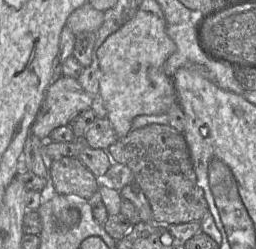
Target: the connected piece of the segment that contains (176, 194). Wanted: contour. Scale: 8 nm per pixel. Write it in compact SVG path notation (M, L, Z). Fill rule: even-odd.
M153 123L132 129L117 139L107 153L112 162L126 165L132 171L134 181L149 201L155 224L200 222L209 210L204 192L197 184L186 139L172 126Z

